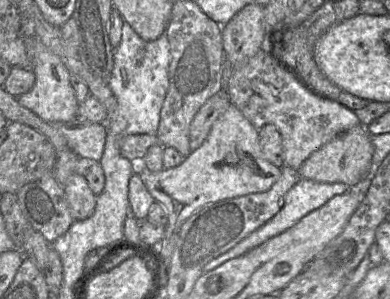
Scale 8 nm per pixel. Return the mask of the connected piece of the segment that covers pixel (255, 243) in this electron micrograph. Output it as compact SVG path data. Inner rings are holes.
M301 178L293 187L287 192L284 204L279 212L272 217L268 222L259 227L257 230L253 231L249 236L241 240L233 248L221 254L220 256L212 259L203 267L203 273L213 270L224 262L244 255L251 249L258 247L270 238L277 236L278 234L284 232L290 227L294 226L298 221L300 221L304 216L309 214L311 211L316 210L327 203L333 197L343 194L350 189L350 186L340 183L326 183L326 182L316 182L313 180Z

